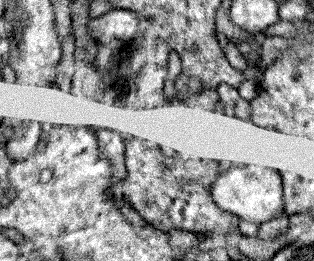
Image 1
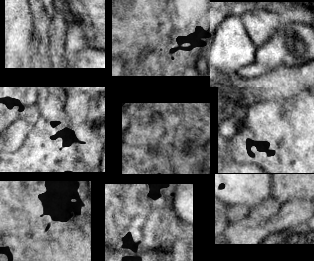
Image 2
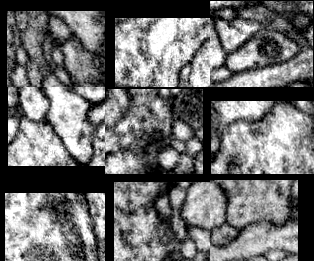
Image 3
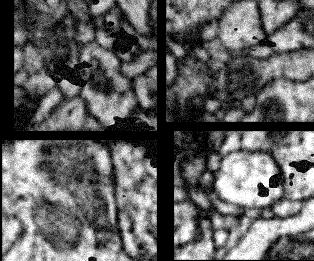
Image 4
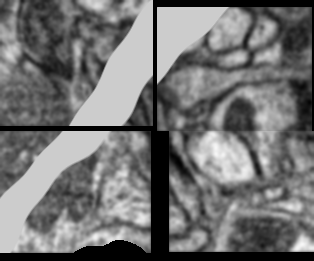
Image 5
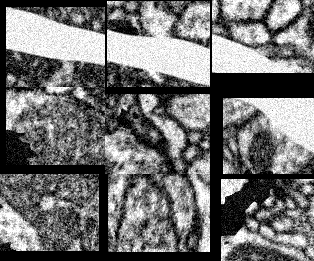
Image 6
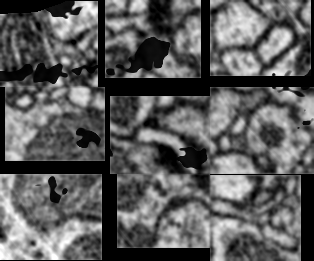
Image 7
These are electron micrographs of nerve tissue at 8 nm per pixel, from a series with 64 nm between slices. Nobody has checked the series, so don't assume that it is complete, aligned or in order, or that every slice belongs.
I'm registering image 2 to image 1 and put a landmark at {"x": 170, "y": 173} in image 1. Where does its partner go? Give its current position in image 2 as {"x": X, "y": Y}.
{"x": 130, "y": 189}

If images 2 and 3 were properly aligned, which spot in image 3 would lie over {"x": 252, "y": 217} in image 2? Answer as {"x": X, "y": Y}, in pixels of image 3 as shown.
{"x": 210, "y": 245}

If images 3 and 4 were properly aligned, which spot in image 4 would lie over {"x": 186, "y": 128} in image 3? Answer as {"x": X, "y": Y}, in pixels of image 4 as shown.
{"x": 231, "y": 98}

